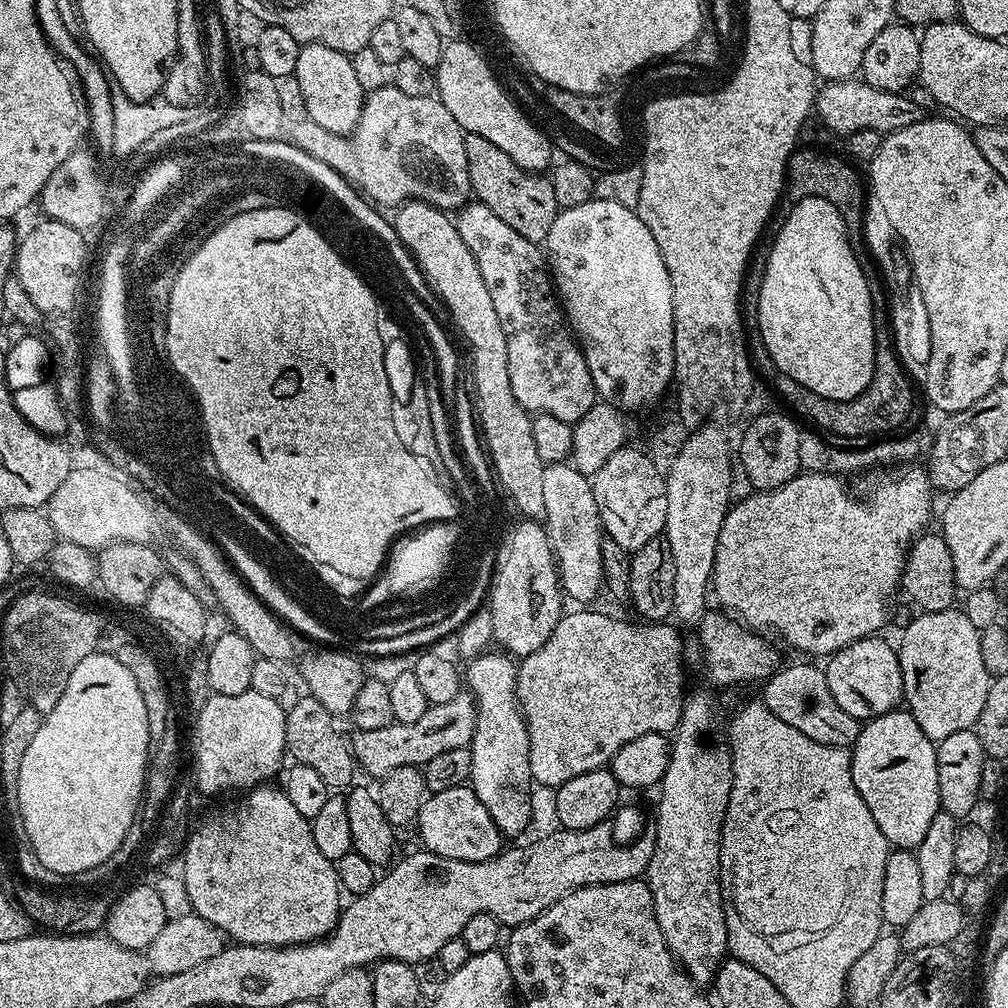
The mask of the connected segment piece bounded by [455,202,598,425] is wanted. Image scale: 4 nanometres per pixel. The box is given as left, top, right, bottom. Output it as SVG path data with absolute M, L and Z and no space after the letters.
M479 202L465 204L459 209L455 222L458 234L462 234L462 242L470 246L478 262L478 270L482 270L482 278L486 278L486 290L490 290L494 310L498 310L502 330L506 330L506 342L510 350L510 386L514 389L514 398L518 398L520 405L530 414L553 416L567 424L575 424L597 404L598 397L581 345L570 331L554 291L545 253L537 245L522 238L518 230L510 230L510 226L506 226L506 222L502 222L494 210Z

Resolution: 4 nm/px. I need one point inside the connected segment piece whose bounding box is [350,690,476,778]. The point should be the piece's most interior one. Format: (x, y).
(450, 725)

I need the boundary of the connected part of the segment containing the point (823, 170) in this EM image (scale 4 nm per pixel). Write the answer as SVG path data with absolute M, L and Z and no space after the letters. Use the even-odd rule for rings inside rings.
M812 148L806 149L805 152L797 150L788 160L786 180L791 187L793 184L796 188L804 188L800 190L810 190L813 196L826 198L826 202L830 202L836 208L838 214L842 214L844 225L848 228L848 238L852 242L853 250L860 254L865 251L862 221L866 203L866 188L862 183L861 173L859 176L851 168L853 165L843 155L841 156L831 156L828 152L815 152ZM860 180L862 185L860 185Z

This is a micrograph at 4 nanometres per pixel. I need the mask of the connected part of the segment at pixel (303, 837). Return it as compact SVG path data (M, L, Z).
M257 786L245 791L241 800L235 801L230 813L217 814L213 820L202 822L201 828L194 830L188 840L183 845L182 855L184 854L184 869L182 875L186 894L190 896L190 906L193 913L202 917L206 922L210 922L219 932L224 933L229 941L237 944L253 944L263 948L288 948L291 944L310 944L313 940L322 940L328 933L336 927L336 919L340 917L342 911L342 887L339 876L336 873L336 865L322 850L318 850L318 845L314 842L314 834L309 820L302 814L298 814L298 809L290 803L290 798L279 787Z

